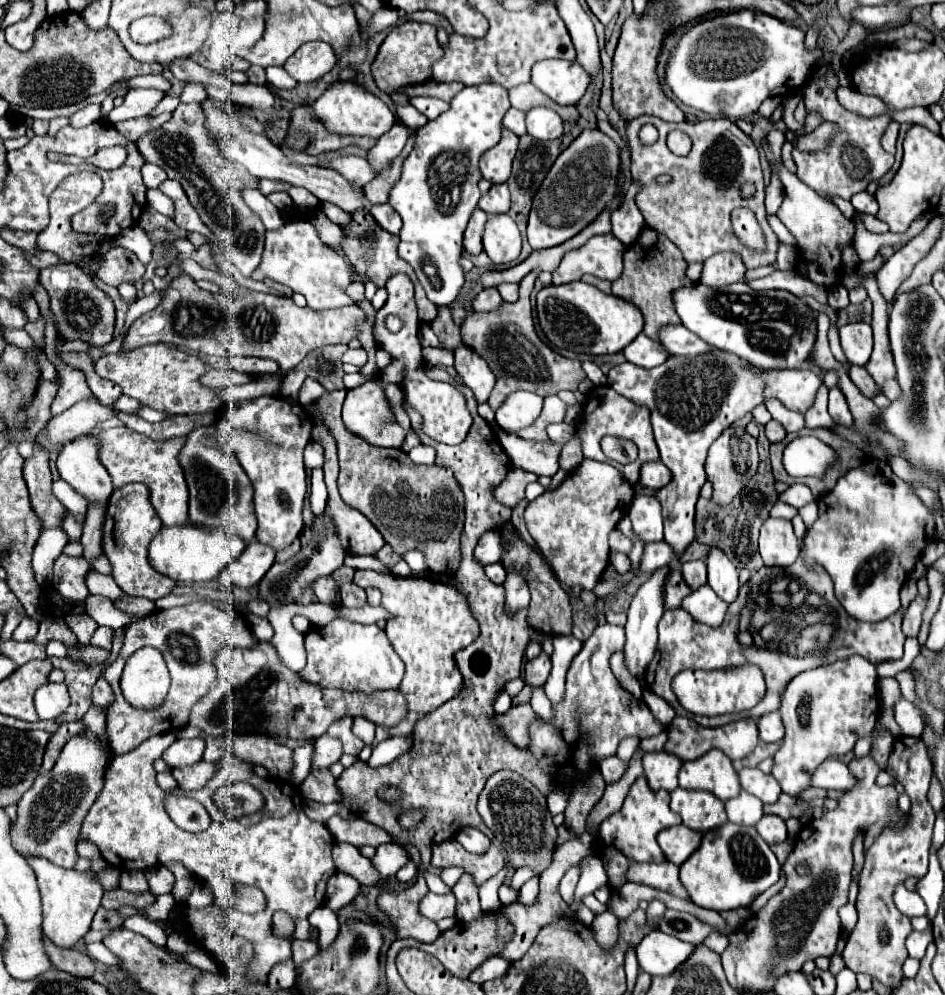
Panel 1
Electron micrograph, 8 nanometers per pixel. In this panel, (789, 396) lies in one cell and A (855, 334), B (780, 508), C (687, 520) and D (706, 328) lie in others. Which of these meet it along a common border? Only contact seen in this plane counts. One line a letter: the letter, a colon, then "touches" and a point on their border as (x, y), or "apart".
A: apart
B: apart
C: touches (765, 385)
D: touches (785, 369)

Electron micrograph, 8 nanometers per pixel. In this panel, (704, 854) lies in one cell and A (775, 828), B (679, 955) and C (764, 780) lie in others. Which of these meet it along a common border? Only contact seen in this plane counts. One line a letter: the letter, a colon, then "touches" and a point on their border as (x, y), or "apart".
A: touches (761, 836)
B: apart
C: apart

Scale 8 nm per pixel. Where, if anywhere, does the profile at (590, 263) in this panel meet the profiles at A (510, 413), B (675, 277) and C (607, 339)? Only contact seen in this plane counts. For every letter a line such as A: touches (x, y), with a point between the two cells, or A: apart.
A: apart
B: touches (622, 269)
C: touches (566, 283)

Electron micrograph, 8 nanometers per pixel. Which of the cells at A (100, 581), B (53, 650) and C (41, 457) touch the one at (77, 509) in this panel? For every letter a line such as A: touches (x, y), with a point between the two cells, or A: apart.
A: apart
B: apart
C: touches (58, 498)

